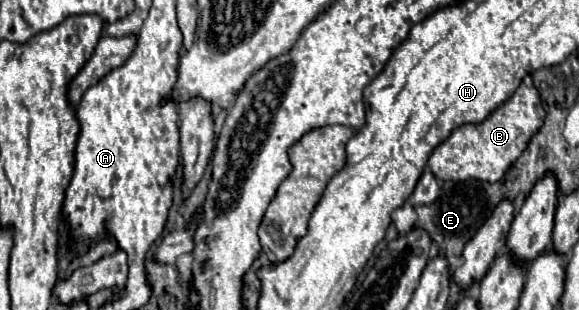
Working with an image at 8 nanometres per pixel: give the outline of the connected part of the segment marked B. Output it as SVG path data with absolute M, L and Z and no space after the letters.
M520 84L518 90L508 98L500 108L496 108L484 122L480 124L464 124L452 132L448 140L444 140L430 156L430 170L440 180L484 180L498 182L504 178L506 170L516 162L516 158L528 146L528 140L540 130L544 122L544 108L534 86Z

